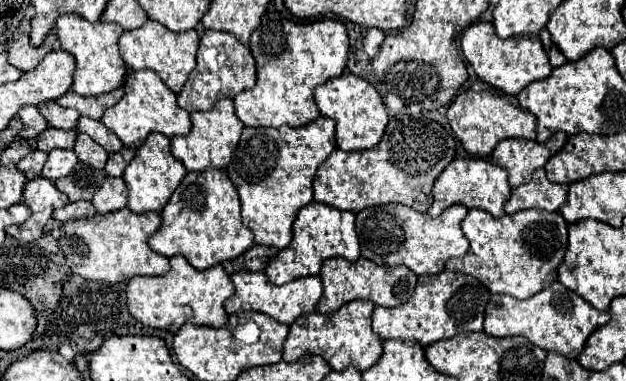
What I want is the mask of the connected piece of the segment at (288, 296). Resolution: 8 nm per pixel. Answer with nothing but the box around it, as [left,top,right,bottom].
[225,271,323,325]

